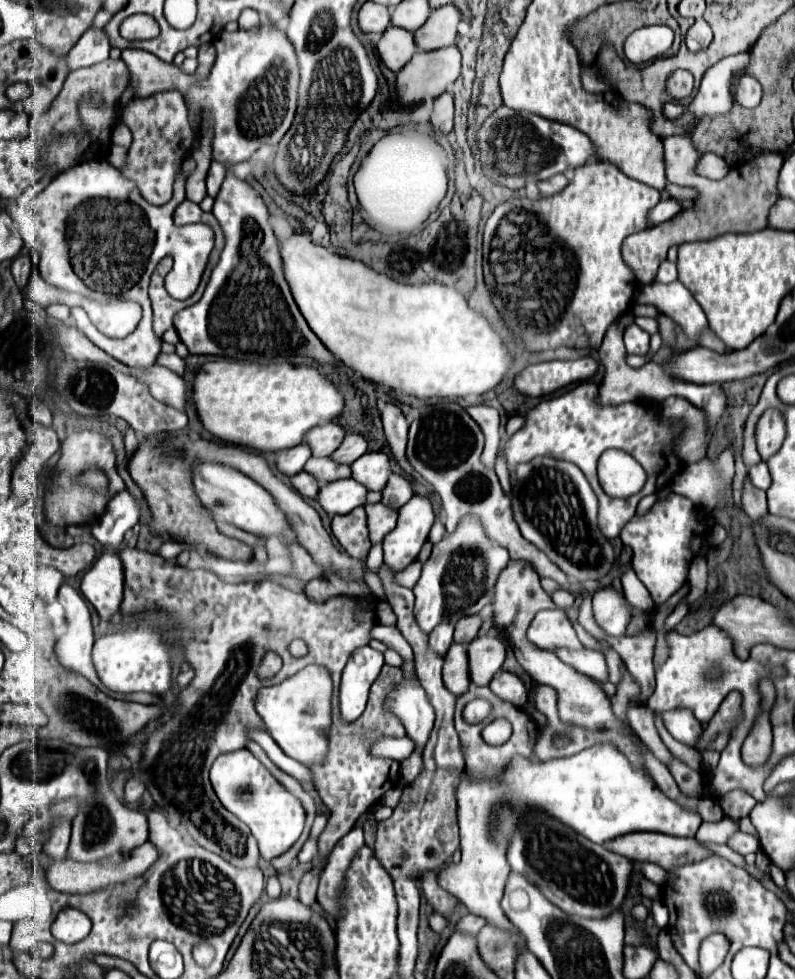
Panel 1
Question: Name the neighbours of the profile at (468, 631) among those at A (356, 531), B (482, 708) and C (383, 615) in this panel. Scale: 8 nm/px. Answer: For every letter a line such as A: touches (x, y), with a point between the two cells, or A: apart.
A: apart
B: apart
C: apart

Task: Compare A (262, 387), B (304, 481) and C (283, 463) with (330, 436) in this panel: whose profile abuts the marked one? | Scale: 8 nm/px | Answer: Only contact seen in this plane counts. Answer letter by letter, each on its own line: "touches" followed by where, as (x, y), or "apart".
A: touches (314, 426)
B: apart
C: touches (308, 447)

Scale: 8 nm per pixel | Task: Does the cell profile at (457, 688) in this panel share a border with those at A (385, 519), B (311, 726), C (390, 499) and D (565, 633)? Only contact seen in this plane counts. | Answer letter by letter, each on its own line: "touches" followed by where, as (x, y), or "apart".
A: apart
B: apart
C: apart
D: apart

